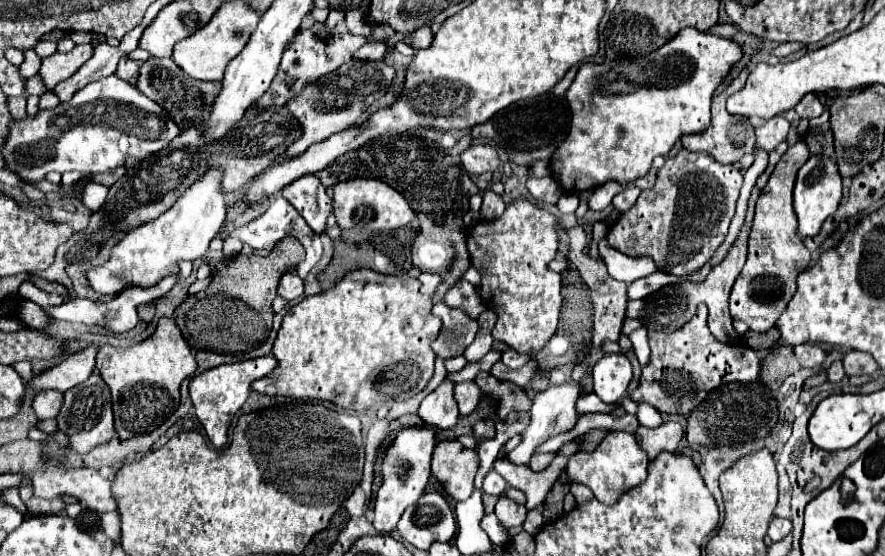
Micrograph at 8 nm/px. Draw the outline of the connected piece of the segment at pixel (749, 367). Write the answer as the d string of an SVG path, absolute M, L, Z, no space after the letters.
M701 304L697 314L673 334L649 330L651 356L649 364L643 368L639 386L629 394L629 398L639 404L647 402L663 414L683 414L687 416L699 404L705 402L705 396L731 382L755 382L761 374L759 352L749 348L743 340L739 342L717 342L707 326L707 306Z

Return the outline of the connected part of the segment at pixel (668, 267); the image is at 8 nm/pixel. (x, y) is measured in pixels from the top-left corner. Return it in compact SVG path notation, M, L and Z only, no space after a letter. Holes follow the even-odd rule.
M687 150L667 158L657 172L655 186L643 190L633 208L621 214L617 224L607 232L607 242L627 256L653 256L659 270L673 276L687 276L703 268L727 236L743 176L733 164L723 166L711 158L699 158L699 154L689 154ZM691 162L697 170L685 170ZM673 178L677 180L673 182ZM697 180L701 184L699 190Z

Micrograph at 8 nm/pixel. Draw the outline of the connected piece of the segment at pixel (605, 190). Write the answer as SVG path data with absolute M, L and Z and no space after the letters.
M605 182L603 186L595 188L593 194L587 198L587 206L589 206L589 210L593 210L593 212L601 212L601 210L605 210L605 208L611 204L613 196L619 194L621 190L625 190L625 186L619 184L619 182Z

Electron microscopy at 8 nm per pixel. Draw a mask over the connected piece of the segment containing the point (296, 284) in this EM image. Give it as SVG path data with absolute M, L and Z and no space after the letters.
M289 272L289 274L281 276L277 294L279 294L281 298L285 298L287 302L291 302L291 300L303 296L303 280L301 280L295 272Z

